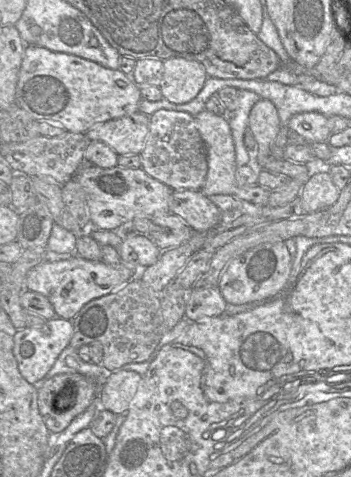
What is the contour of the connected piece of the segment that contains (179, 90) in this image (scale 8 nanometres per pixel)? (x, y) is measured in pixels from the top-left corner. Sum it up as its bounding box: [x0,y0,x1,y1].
[160,57,208,104]

